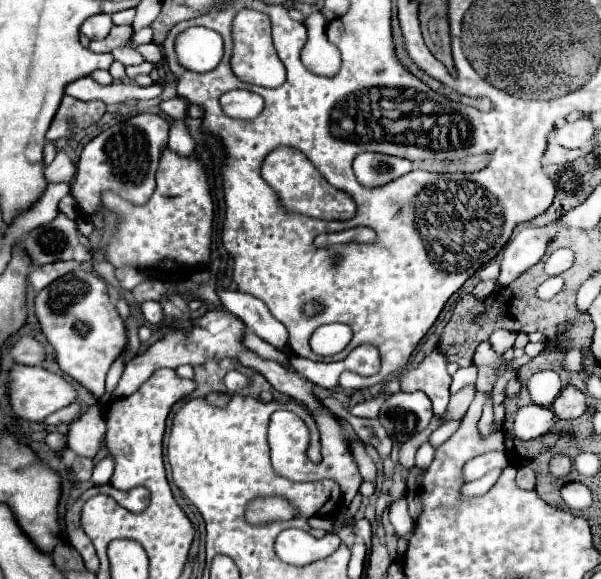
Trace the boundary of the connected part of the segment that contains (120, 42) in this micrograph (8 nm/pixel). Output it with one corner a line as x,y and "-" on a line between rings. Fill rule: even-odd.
114,26
104,40
90,42
88,48
92,52
110,52
110,50
114,50
118,46
126,46
130,36
132,36
132,26

